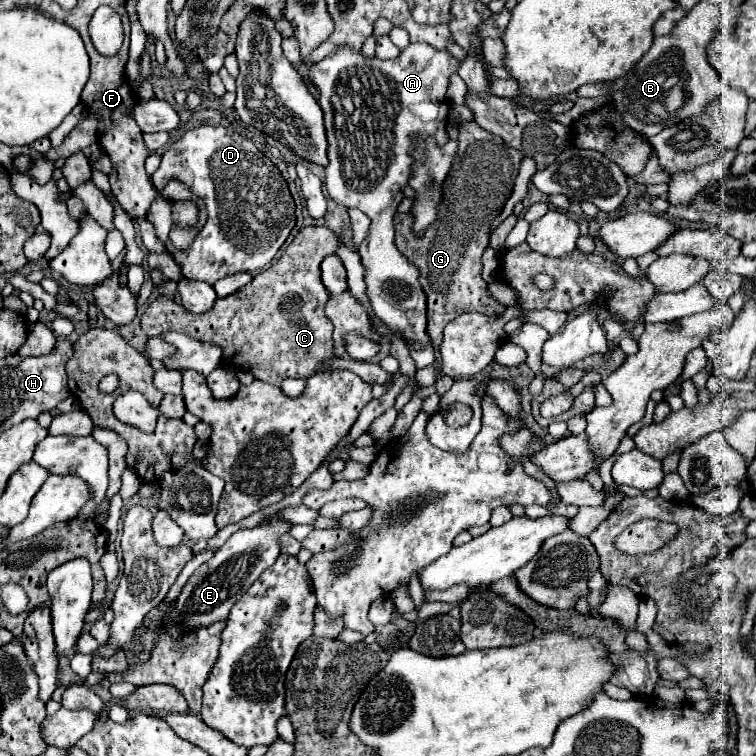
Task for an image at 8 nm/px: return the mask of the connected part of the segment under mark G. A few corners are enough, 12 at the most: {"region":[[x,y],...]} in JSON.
{"region":[[476,121],[438,221],[422,239],[394,217],[396,247],[420,269],[428,337],[468,311],[504,307],[480,277],[490,223],[522,159]]}

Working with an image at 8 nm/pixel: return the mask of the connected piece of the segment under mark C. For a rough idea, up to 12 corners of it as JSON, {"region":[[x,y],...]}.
{"region":[[304,227],[272,267],[196,315],[160,295],[148,337],[223,349],[222,367],[280,385],[336,357],[320,263]]}

